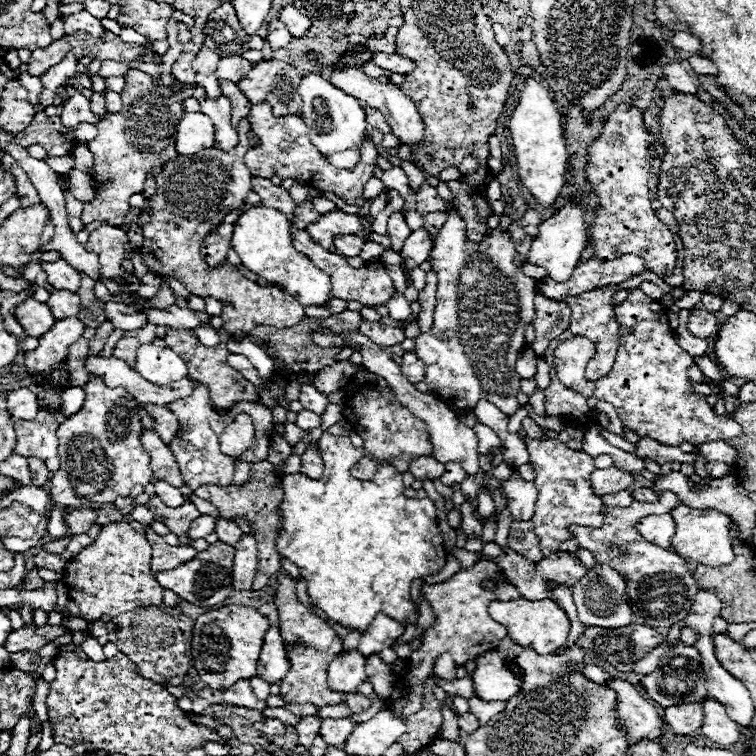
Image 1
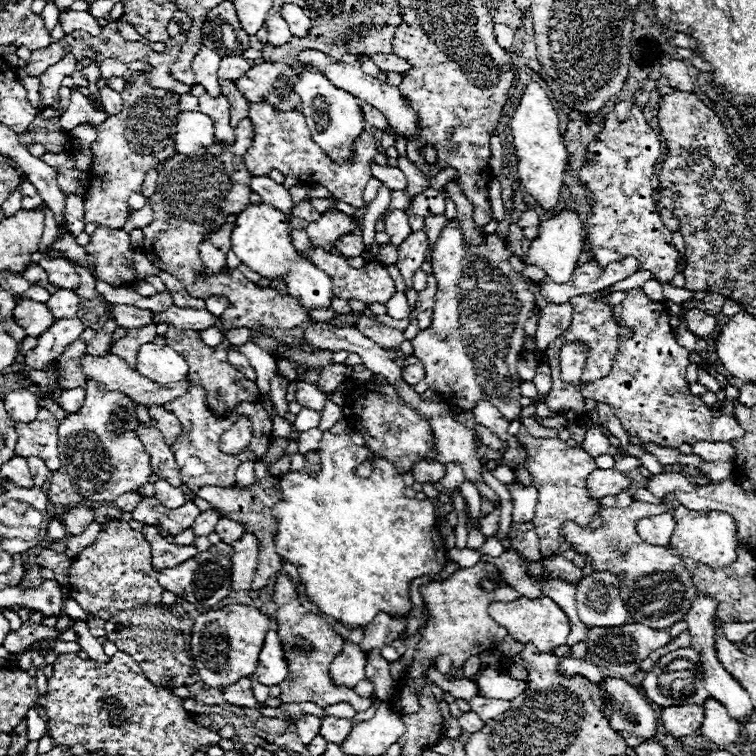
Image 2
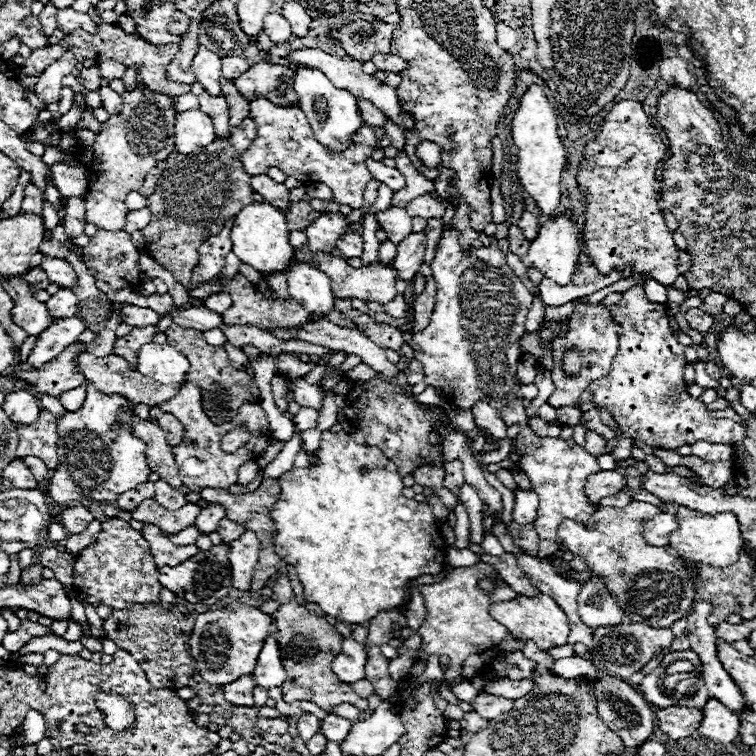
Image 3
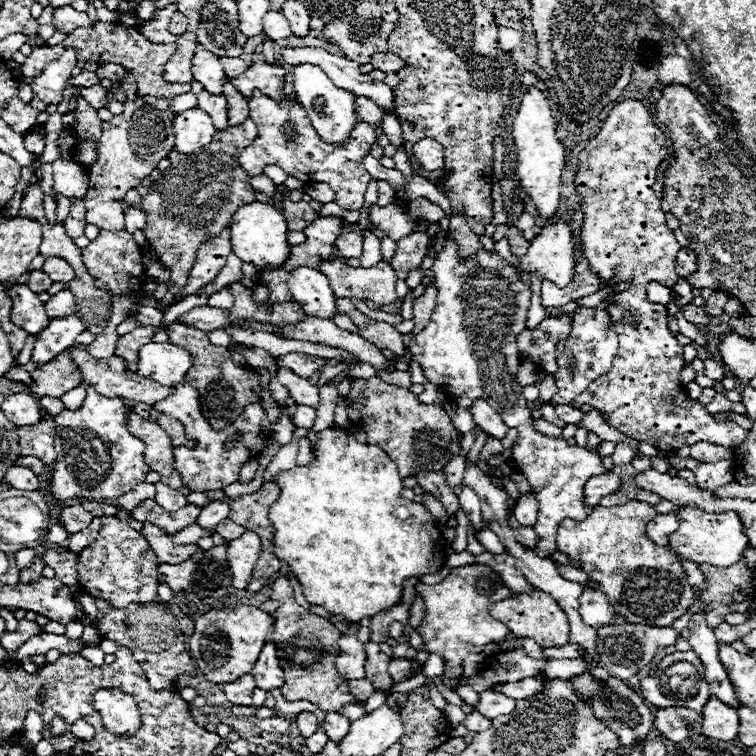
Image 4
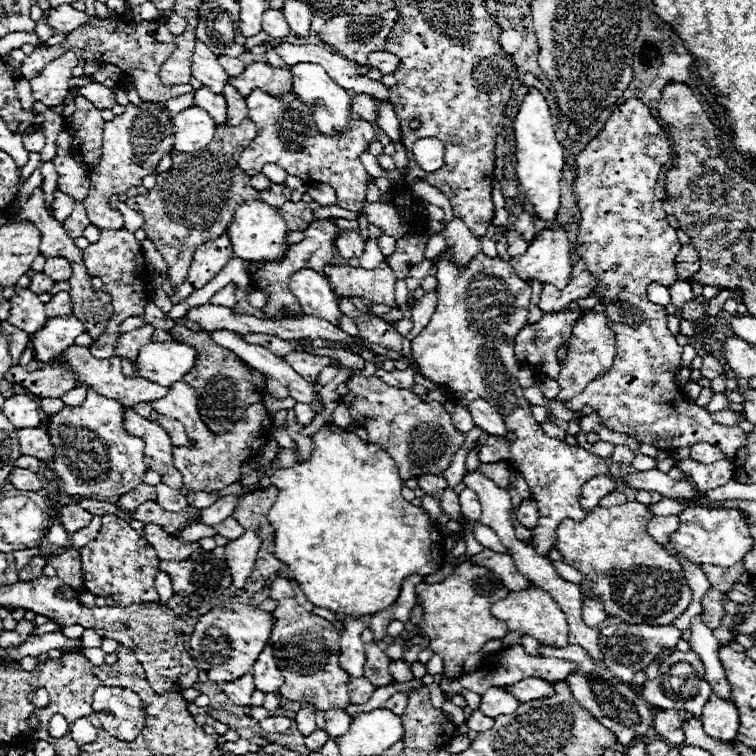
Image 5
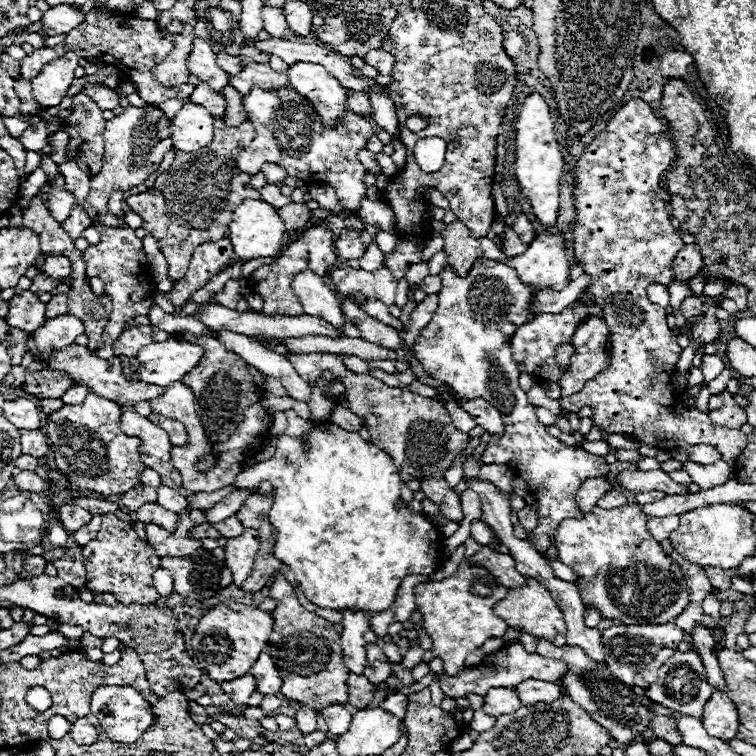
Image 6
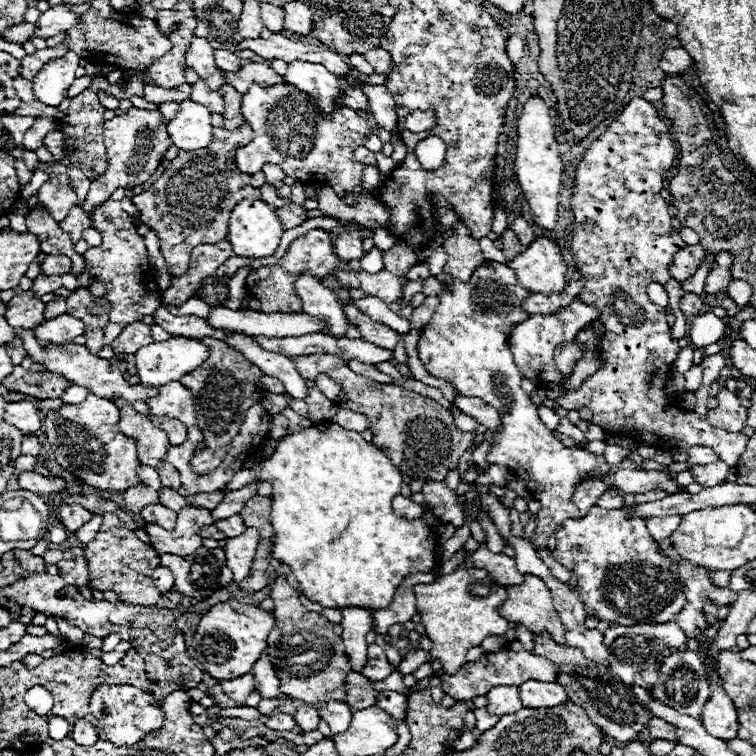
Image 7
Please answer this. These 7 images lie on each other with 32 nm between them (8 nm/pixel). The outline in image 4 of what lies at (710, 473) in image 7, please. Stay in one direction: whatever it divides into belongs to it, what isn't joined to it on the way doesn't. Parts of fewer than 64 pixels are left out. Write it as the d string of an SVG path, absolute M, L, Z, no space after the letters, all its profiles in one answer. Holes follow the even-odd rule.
M666 452L666 458L670 460L672 468L682 468L682 470L692 470L698 488L720 488L728 482L734 480L732 474L732 462L730 460L722 460L722 462L712 462L712 464L704 464L700 460L694 458L678 458L672 452Z

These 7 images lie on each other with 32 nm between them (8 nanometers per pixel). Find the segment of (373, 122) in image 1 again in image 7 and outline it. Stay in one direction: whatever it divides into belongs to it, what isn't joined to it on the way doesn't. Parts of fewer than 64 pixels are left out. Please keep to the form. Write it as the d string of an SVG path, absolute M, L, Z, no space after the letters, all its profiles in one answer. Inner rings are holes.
M342 84L342 104L354 110L366 110L368 108L368 98L360 88L354 88L350 84Z

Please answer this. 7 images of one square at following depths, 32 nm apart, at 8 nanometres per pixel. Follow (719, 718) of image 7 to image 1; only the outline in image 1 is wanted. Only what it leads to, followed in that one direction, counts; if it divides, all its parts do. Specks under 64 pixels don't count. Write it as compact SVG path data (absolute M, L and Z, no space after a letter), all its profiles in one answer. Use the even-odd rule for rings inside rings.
M716 700L704 702L704 724L698 730L708 740L716 742L718 746L728 746L740 740L740 730L734 720L728 718L726 708Z

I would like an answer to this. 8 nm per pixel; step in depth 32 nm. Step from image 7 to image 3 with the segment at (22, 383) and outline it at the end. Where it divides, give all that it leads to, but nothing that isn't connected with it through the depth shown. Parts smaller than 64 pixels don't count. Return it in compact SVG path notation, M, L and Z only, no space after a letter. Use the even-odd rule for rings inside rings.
M74 342L70 348L66 348L66 352L62 352L62 356L58 356L58 360L44 364L40 370L24 372L16 368L12 376L28 382L36 394L48 394L48 396L58 398L62 392L86 384L82 372L78 370L76 356L74 356L80 350L84 350L84 344Z

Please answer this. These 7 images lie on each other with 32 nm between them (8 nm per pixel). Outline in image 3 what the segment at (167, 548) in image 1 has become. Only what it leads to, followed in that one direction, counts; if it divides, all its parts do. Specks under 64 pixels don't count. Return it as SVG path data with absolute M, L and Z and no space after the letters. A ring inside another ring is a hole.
M144 524L142 528L142 536L146 536L150 550L154 552L154 564L160 566L176 566L184 560L188 560L190 556L198 554L196 544L192 546L176 546L168 540L168 536L154 524Z

